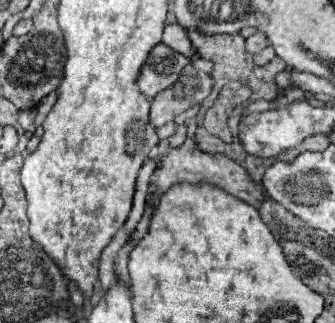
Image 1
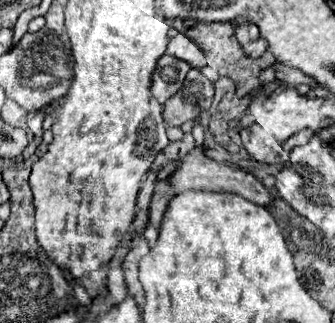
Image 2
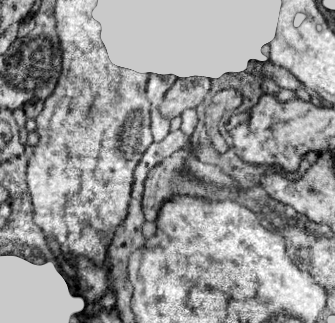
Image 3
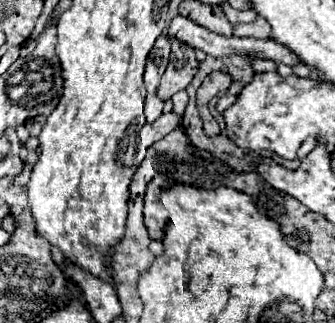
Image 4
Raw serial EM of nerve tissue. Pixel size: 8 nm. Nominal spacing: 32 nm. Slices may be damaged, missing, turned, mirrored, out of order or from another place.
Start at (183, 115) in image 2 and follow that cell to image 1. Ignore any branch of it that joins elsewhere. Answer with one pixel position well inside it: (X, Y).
(194, 87)

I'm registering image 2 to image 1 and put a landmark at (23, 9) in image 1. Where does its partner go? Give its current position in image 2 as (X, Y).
(36, 4)

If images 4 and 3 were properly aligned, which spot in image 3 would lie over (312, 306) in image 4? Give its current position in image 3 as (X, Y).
(312, 322)

